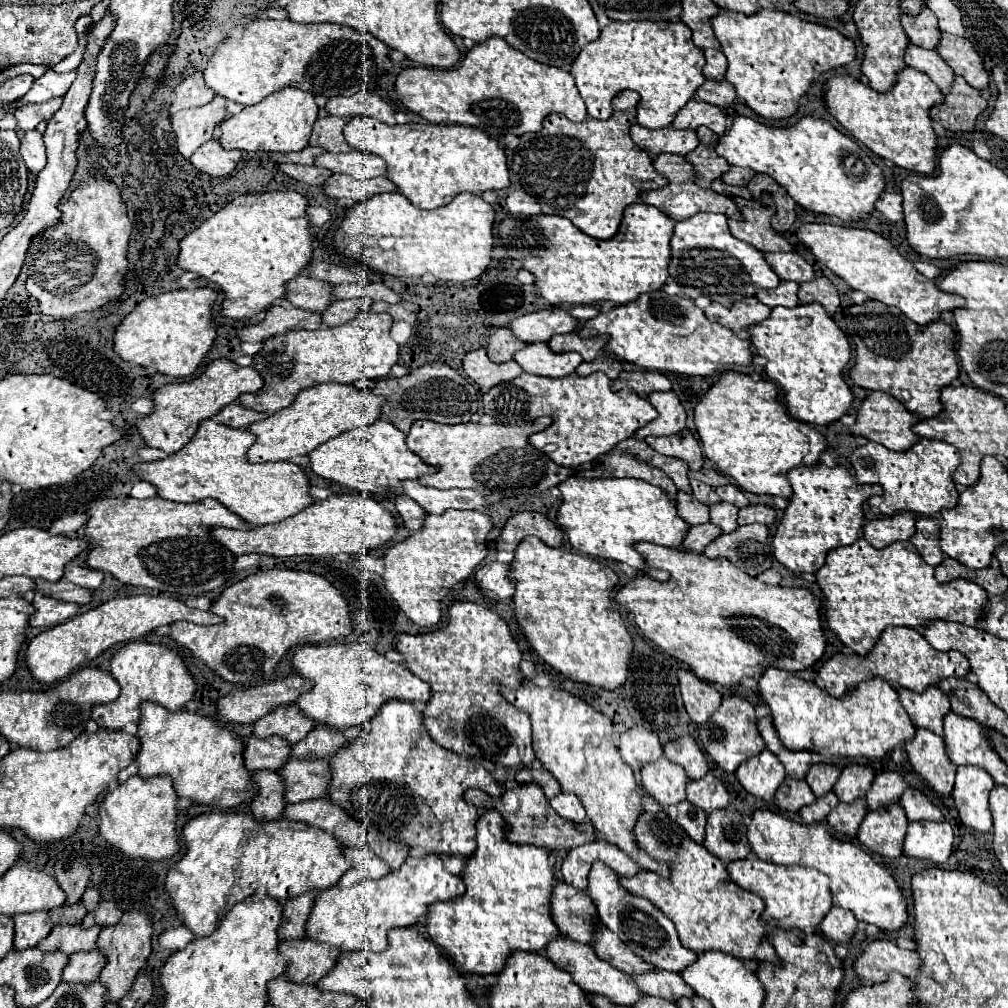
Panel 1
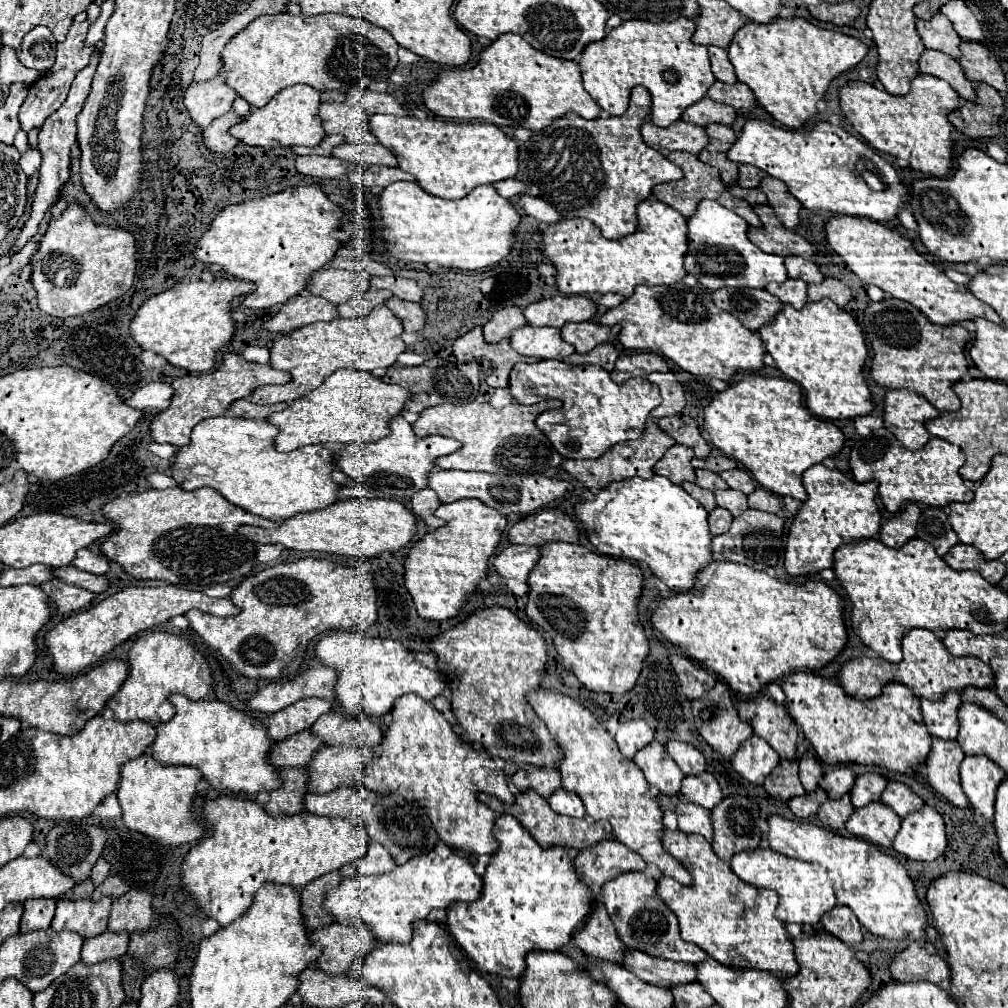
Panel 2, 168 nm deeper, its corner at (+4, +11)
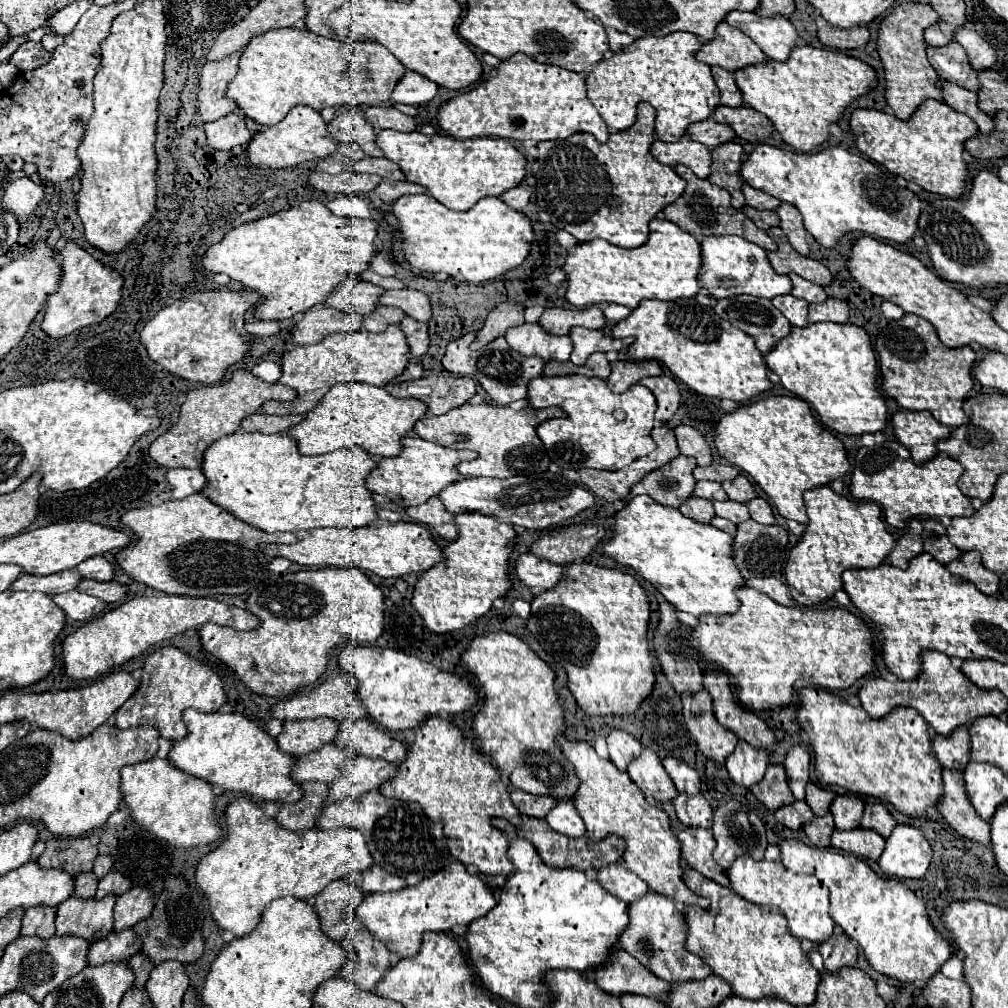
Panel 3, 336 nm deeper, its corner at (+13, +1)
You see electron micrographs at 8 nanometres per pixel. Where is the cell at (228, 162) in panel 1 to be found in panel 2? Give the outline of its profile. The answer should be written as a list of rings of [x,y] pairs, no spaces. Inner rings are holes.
[[[229,111],[227,115],[215,119],[213,123],[209,123],[205,129],[203,129],[203,141],[205,145],[211,149],[211,151],[231,151],[239,139],[233,137],[229,133],[229,129],[235,125],[235,123],[241,123],[241,115],[237,115],[235,111]]]

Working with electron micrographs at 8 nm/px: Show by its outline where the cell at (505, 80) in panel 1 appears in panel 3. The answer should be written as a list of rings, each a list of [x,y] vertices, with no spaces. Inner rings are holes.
[[[516,53],[494,69],[494,75],[490,75],[484,83],[478,87],[460,93],[452,97],[450,101],[442,103],[438,109],[438,125],[442,131],[446,131],[450,137],[456,139],[470,139],[470,137],[502,137],[502,139],[514,139],[514,141],[548,141],[548,139],[566,139],[572,133],[578,131],[588,131],[592,133],[598,141],[608,139],[608,129],[594,105],[586,97],[586,77],[582,73],[574,71],[564,71],[560,67],[552,65],[542,65],[530,59],[528,55]]]

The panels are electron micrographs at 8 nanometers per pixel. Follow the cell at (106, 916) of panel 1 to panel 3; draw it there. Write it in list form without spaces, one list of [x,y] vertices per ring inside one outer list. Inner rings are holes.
[[[112,871],[108,875],[104,875],[100,881],[98,881],[98,891],[96,891],[96,899],[102,899],[104,895],[122,895],[124,891],[130,889],[130,881],[118,873],[118,871]]]

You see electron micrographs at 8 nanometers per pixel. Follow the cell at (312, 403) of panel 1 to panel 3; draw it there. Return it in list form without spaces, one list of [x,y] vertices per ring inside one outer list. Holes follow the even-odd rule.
[[[336,383],[320,403],[304,415],[300,425],[288,429],[288,437],[298,441],[302,455],[322,455],[356,445],[370,455],[392,457],[400,453],[400,437],[424,415],[426,405],[422,405],[422,401],[392,397],[386,389],[368,383]]]

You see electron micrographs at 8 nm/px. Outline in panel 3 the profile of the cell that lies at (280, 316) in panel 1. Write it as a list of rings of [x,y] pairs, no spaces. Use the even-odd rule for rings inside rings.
[[[320,307],[320,309],[308,309],[302,315],[302,319],[296,321],[296,325],[290,331],[290,339],[298,345],[312,345],[322,341],[324,335],[360,331],[360,329],[362,329],[362,315]]]

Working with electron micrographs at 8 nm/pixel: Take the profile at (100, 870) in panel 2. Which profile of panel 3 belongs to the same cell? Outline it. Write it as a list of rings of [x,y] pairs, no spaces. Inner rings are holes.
[[[98,855],[96,861],[94,861],[92,873],[100,879],[100,877],[104,877],[104,875],[110,871],[110,867],[112,867],[112,857],[108,857],[108,855]]]

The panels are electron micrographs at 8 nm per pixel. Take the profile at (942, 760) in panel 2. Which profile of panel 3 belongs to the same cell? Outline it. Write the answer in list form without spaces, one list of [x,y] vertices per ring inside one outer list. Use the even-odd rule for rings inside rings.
[[[944,767],[942,781],[944,781],[944,795],[936,805],[936,809],[942,813],[942,817],[958,835],[978,841],[982,845],[990,845],[990,825],[976,815],[974,807],[968,805],[970,803],[968,797],[964,797],[966,789],[962,771]]]

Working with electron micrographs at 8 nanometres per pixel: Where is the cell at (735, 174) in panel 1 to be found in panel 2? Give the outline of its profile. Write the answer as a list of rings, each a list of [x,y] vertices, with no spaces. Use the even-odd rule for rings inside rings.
[[[739,165],[739,185],[741,187],[749,187],[749,189],[759,187],[761,179],[765,179],[765,177],[767,177],[767,173],[753,165]]]

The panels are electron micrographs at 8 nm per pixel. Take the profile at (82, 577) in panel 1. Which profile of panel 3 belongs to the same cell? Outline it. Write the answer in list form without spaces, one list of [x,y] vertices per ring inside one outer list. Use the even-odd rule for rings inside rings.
[[[102,555],[90,557],[88,561],[82,561],[76,567],[76,571],[84,579],[94,579],[94,581],[112,581],[112,577],[114,577],[114,565],[108,563]]]

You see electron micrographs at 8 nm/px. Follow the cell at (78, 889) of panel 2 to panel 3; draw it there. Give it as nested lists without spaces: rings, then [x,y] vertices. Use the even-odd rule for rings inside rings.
[[[82,873],[76,877],[76,887],[74,887],[74,897],[82,897],[82,899],[90,899],[96,893],[96,885],[98,879],[92,873]]]

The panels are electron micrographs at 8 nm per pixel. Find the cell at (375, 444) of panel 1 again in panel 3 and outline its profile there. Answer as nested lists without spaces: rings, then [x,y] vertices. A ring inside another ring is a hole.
[[[404,437],[402,449],[396,457],[384,457],[378,461],[378,465],[368,473],[366,485],[374,495],[382,495],[388,499],[388,509],[408,509],[412,505],[420,505],[428,501],[432,495],[440,493],[446,485],[456,481],[460,473],[456,471],[456,465],[460,461],[472,461],[476,457],[474,451],[454,451],[440,447],[432,441],[424,441],[420,437]]]

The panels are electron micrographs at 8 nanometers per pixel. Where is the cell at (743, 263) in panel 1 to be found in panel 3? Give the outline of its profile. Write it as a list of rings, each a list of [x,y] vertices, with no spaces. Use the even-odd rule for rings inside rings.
[[[738,235],[702,237],[700,249],[702,249],[702,267],[698,273],[698,281],[700,281],[700,287],[708,289],[710,297],[714,299],[734,297],[734,295],[744,295],[744,293],[772,299],[776,295],[786,295],[792,289],[788,275],[774,273],[772,265],[768,263],[766,251],[762,247],[756,247],[756,243],[740,239]]]

